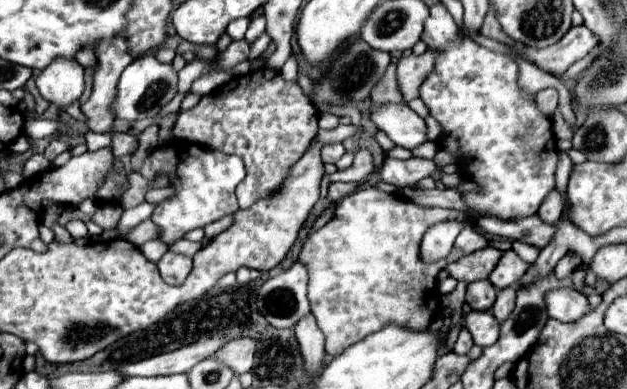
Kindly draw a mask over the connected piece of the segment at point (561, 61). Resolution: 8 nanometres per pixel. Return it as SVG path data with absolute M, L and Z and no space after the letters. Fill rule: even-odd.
M573 26L553 46L547 46L547 48L523 46L523 48L519 48L519 52L525 60L533 62L543 72L561 76L571 64L585 58L597 44L599 44L599 38L591 30L587 30L585 26L577 26L577 28Z

